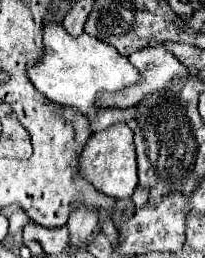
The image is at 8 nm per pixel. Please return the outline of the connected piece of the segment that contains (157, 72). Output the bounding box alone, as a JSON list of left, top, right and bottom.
[99,44,189,108]

